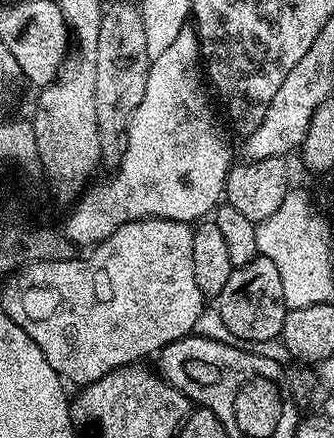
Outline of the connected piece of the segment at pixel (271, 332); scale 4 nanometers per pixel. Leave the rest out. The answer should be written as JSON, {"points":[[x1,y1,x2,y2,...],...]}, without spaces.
{"points":[[258,256,249,266,232,268,225,290,217,298,217,309,222,321,241,340,262,342,281,337,281,326,288,312,285,290,281,286,281,273,269,258]]}

